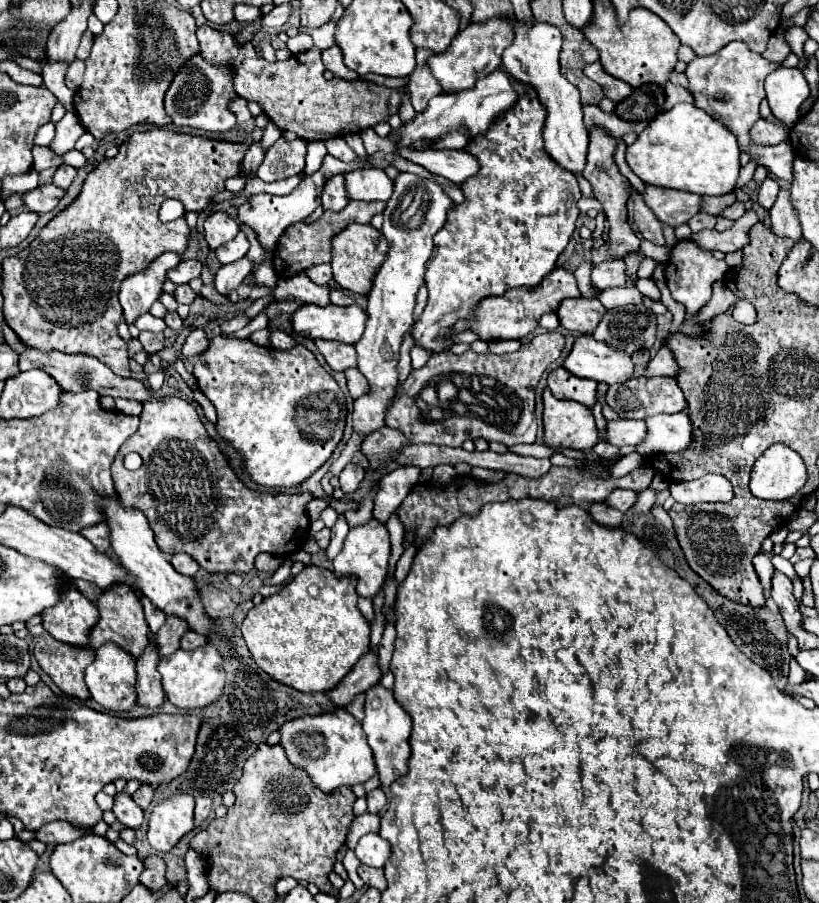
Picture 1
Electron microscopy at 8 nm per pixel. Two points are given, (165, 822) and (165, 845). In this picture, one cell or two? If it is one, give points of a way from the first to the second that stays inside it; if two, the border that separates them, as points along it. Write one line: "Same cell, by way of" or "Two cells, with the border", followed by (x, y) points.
Same cell, by way of (162, 834)

